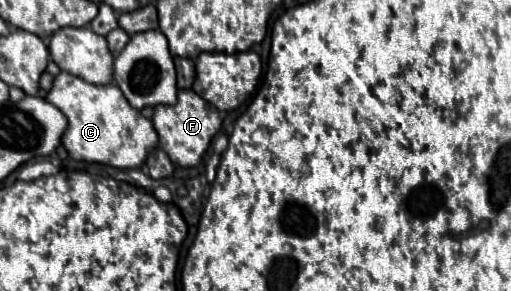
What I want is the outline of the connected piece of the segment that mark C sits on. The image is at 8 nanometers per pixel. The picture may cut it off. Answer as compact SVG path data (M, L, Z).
M61 72L53 80L47 100L57 106L69 120L63 134L63 146L75 160L107 164L121 170L141 168L147 156L157 148L157 132L139 110L135 110L115 84L95 86L79 76Z

